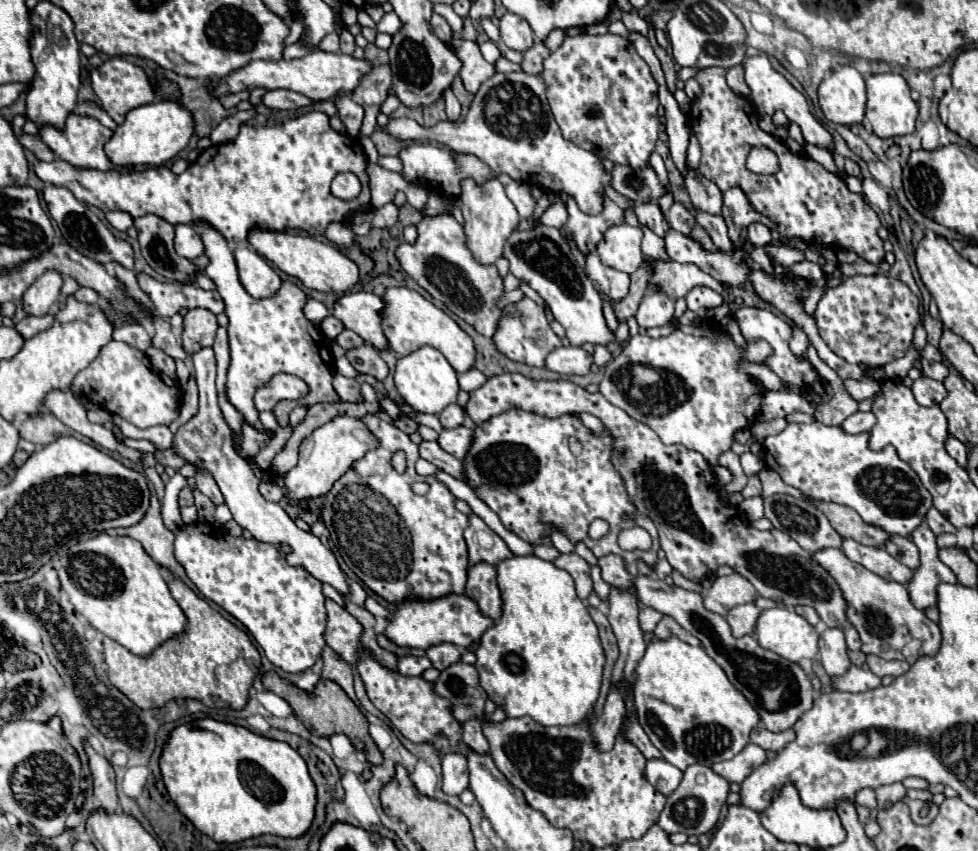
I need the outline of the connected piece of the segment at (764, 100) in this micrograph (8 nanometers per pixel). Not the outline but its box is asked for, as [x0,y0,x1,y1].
[744,53,832,149]

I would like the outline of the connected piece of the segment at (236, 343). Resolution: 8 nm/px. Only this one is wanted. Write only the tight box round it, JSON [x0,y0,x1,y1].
[194,223,340,431]

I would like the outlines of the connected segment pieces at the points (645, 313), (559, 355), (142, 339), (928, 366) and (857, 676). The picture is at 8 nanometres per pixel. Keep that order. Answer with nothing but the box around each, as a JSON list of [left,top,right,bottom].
[[636,293,674,329],[546,347,592,375],[114,323,152,351],[922,361,950,381],[830,665,880,693]]

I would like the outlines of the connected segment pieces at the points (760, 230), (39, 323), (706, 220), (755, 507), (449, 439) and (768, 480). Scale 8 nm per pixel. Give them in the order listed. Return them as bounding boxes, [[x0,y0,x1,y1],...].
[[748,223,772,247],[16,313,52,339],[690,207,736,253],[738,496,764,521],[438,427,474,459],[760,469,804,497]]

